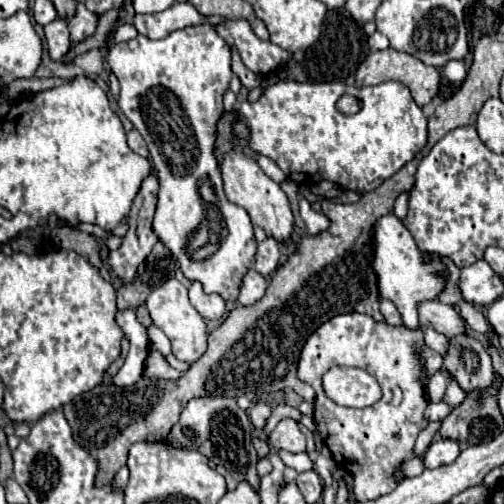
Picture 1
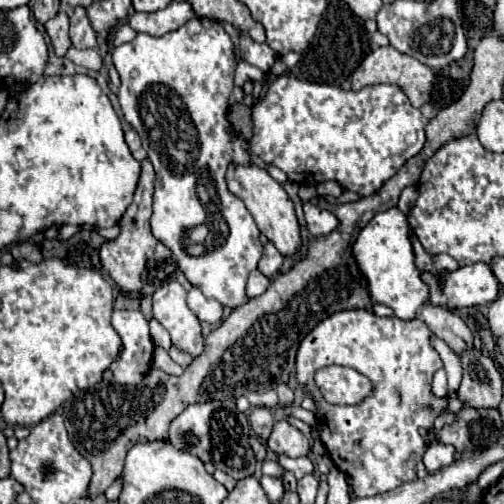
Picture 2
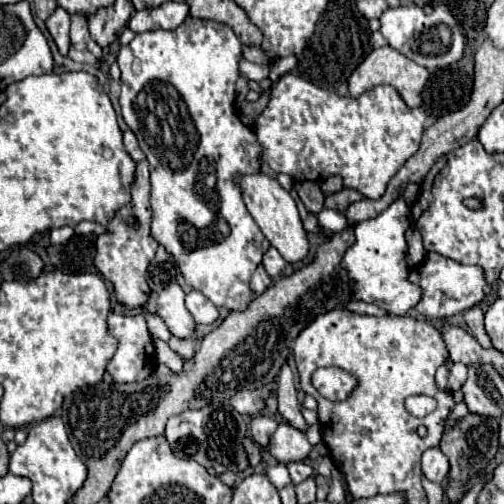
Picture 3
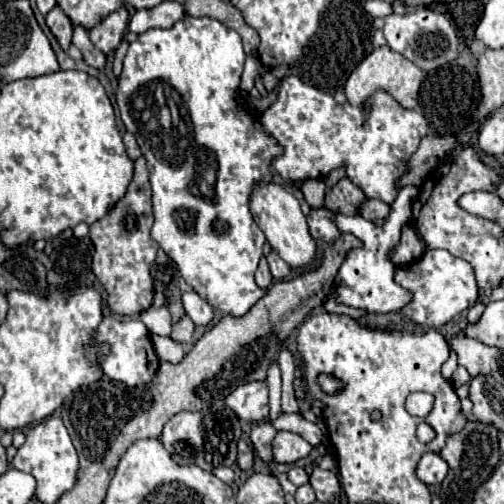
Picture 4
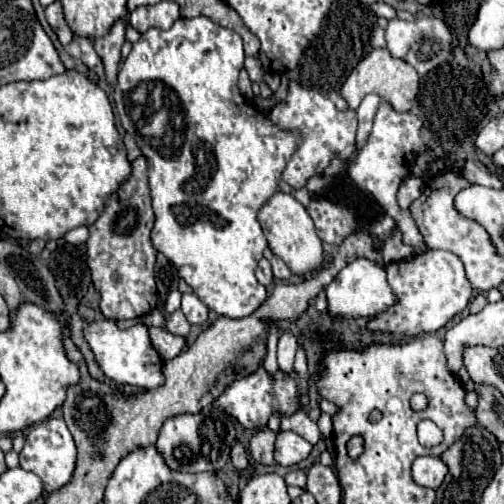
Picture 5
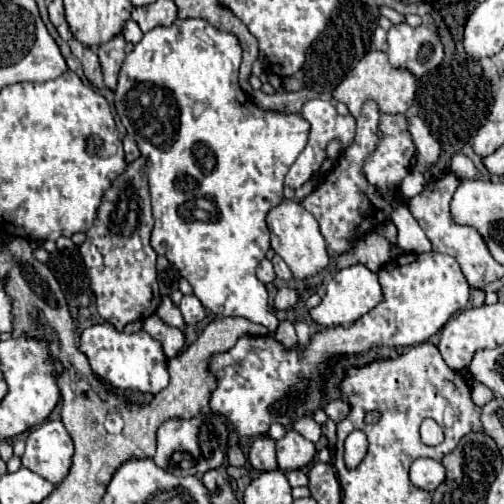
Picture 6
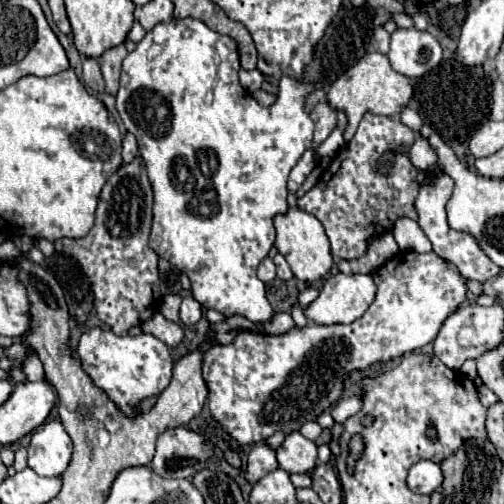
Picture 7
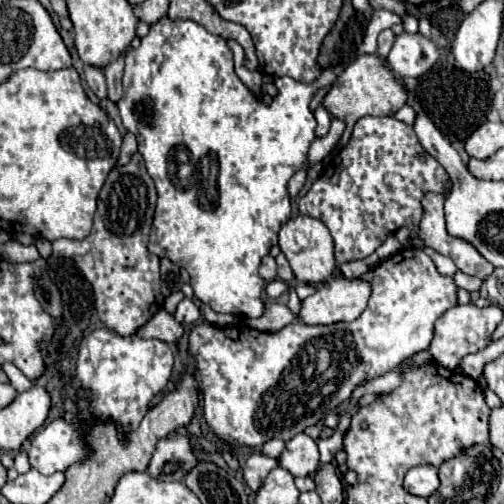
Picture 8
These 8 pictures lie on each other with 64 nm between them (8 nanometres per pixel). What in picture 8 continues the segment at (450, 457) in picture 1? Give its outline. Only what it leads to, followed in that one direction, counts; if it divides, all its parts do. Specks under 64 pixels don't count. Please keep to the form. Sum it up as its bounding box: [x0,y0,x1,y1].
[404,464,440,498]

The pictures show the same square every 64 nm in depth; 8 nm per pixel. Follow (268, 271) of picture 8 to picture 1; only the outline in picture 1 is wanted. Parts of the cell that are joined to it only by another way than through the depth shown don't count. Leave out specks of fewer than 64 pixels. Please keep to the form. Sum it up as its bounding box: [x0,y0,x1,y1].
[240,270,266,304]

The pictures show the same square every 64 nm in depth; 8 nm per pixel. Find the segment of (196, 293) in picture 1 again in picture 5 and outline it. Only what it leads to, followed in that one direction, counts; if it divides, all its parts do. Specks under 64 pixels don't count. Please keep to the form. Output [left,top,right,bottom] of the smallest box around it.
[182,294,208,324]

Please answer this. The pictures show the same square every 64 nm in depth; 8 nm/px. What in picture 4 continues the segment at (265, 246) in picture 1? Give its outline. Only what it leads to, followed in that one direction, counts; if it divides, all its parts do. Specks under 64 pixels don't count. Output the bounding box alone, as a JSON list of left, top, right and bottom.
[268,252,290,280]

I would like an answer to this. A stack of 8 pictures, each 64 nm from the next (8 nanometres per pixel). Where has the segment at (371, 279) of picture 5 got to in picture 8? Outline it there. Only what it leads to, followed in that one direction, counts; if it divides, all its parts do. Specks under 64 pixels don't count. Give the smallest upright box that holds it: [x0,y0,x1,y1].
[298,276,370,324]

